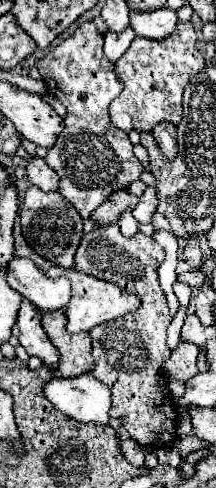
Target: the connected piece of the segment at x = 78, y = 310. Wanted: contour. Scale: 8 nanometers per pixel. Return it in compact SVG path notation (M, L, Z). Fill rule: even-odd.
M49 267L49 271L45 273L47 277L67 277L71 281L71 301L65 307L65 315L67 315L67 331L69 333L81 333L81 331L89 331L91 327L105 323L105 321L113 321L121 315L125 315L131 309L137 309L141 305L139 297L119 289L113 283L101 281L93 275L87 273L79 273L75 269L63 269L63 267Z

